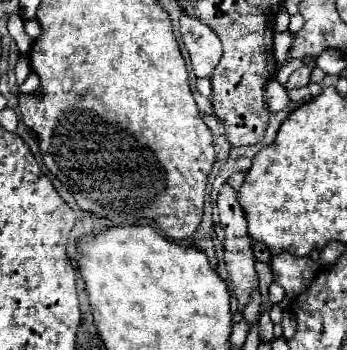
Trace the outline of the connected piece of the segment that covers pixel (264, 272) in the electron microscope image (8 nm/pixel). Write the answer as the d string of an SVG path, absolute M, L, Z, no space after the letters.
M255 261L255 271L257 271L257 277L259 277L261 303L265 305L265 303L267 303L267 289L269 289L269 285L273 283L273 275L271 275L269 265L267 265L267 263L261 263L261 261Z

